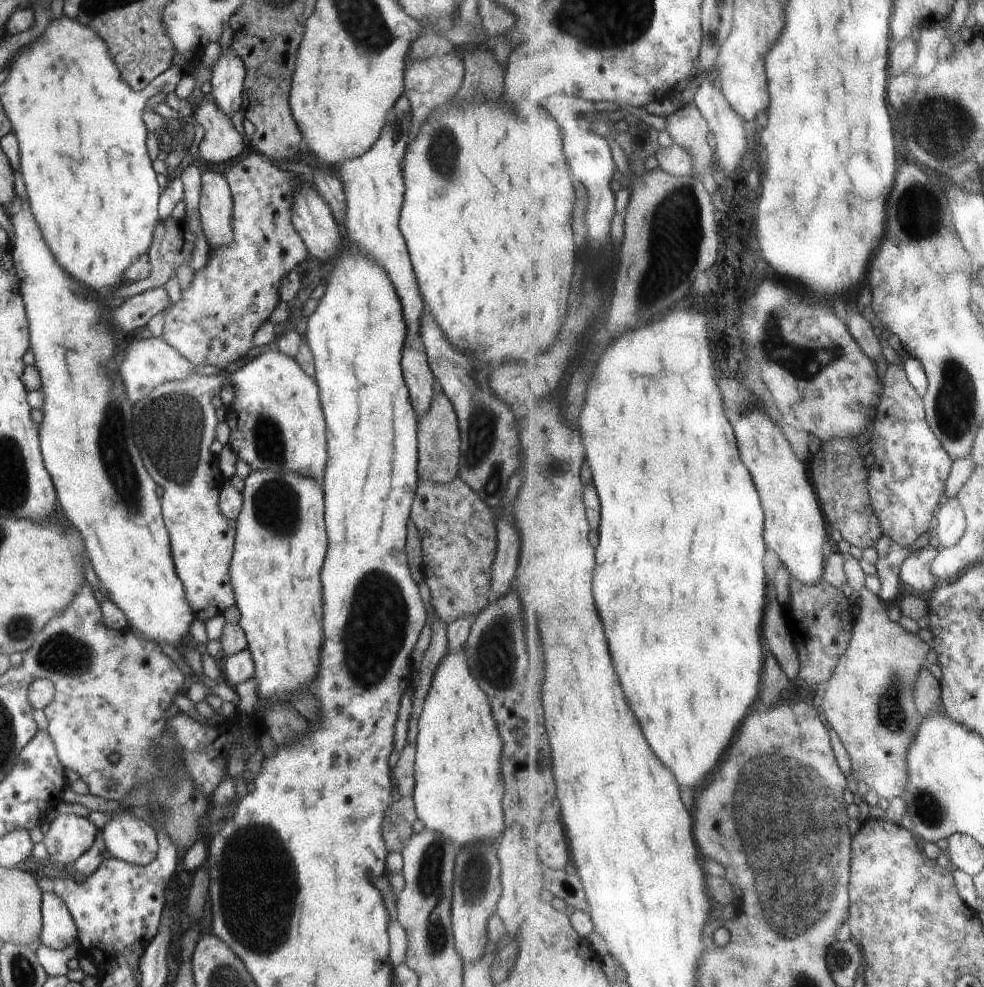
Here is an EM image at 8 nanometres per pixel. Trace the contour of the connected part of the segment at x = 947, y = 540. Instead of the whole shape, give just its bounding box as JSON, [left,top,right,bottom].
[934,496,968,546]

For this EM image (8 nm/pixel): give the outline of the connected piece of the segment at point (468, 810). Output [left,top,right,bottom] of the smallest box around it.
[412,647,505,851]

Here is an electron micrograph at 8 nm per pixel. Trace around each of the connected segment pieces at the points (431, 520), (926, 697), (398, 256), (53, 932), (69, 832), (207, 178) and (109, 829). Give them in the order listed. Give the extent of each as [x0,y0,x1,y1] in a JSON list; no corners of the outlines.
[[410,478,497,624],[913,667,945,718],[335,120,425,344],[40,893,78,950],[43,814,97,866],[199,170,232,250],[101,807,159,867]]

